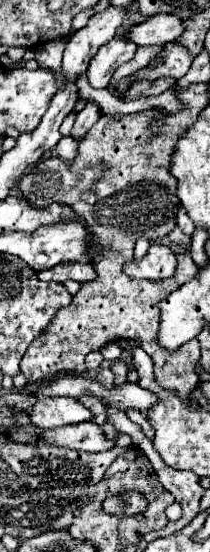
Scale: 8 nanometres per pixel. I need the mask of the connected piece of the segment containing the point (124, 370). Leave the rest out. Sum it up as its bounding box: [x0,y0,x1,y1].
[110,361,128,385]

